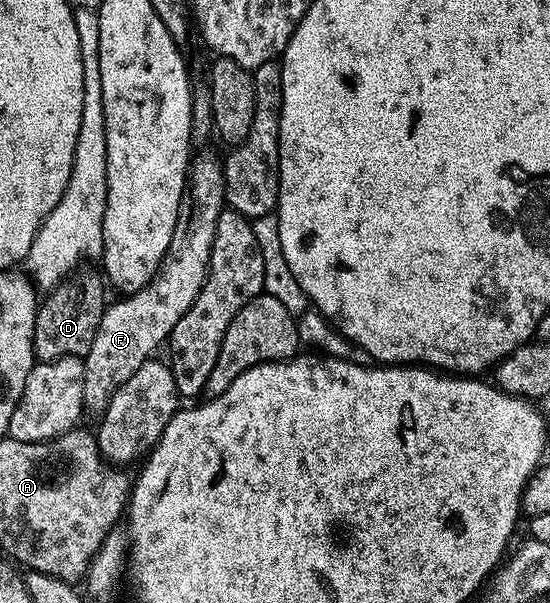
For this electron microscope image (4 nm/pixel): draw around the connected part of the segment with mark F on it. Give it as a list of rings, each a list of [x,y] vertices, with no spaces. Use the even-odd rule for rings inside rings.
[[[214,152],[193,153],[182,205],[177,212],[176,227],[156,274],[141,290],[129,293],[116,303],[109,303],[101,316],[92,346],[86,357],[83,357],[83,407],[89,413],[100,414],[105,411],[115,390],[155,353],[153,351],[161,343],[163,345],[169,339],[176,322],[199,296],[210,269],[216,222],[226,204],[223,163],[223,157]]]

